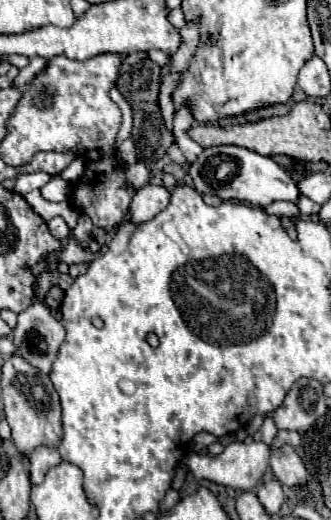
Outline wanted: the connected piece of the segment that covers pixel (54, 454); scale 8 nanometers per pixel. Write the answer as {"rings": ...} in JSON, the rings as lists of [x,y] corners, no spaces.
{"rings":[[[37,447],[31,455],[29,455],[29,479],[31,485],[37,485],[43,481],[45,473],[53,467],[61,463],[61,455],[55,447]]]}

